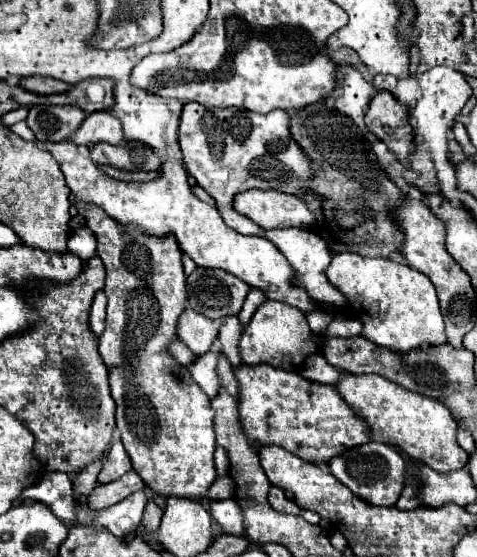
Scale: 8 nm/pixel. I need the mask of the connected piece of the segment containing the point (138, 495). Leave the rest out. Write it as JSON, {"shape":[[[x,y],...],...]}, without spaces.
{"shape":[[[135,492],[129,498],[121,500],[119,504],[113,504],[101,512],[97,510],[93,516],[93,524],[111,530],[115,536],[127,536],[137,530],[145,504],[147,504],[145,492]]]}

